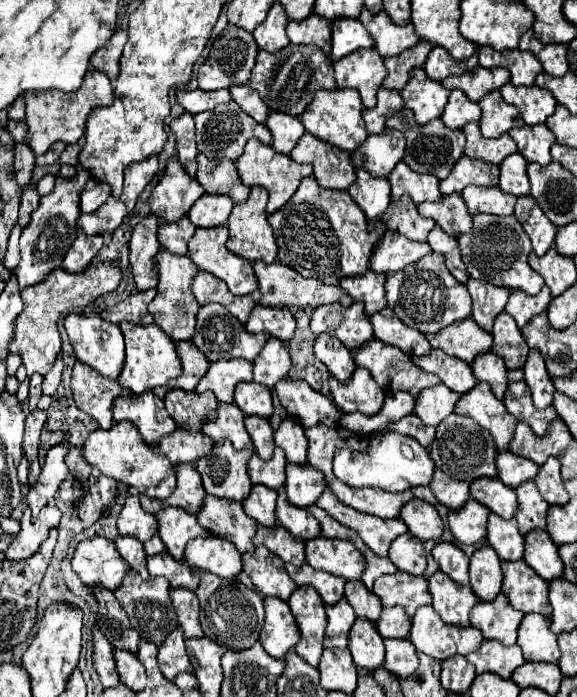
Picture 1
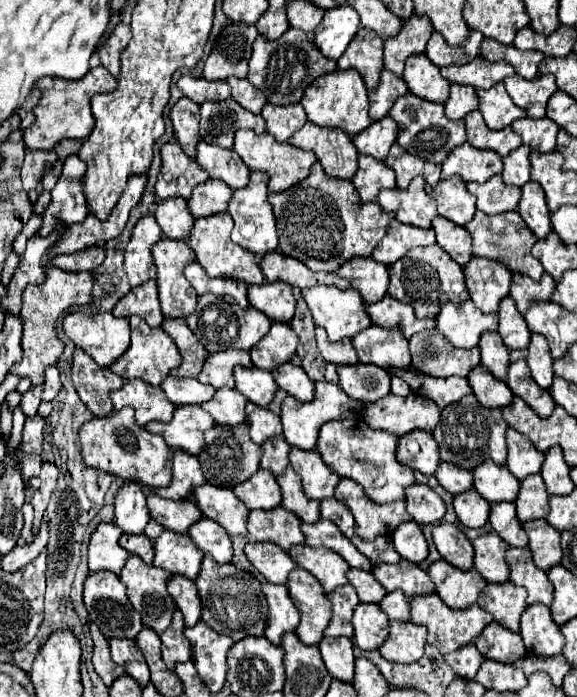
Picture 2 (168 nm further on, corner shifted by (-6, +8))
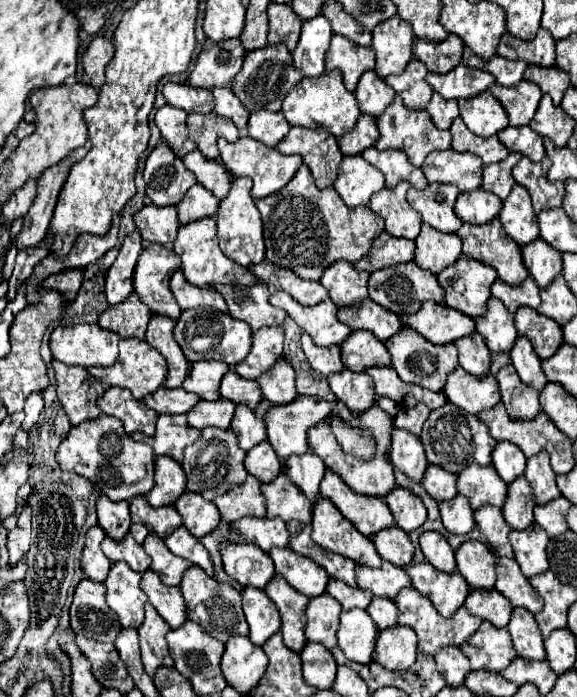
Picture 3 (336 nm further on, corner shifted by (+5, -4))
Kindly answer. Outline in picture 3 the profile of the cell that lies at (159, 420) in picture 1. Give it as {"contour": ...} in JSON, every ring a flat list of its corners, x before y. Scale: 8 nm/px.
{"contour":[[108,388,104,396,98,400,100,410,106,416,114,416,124,422,124,430,128,434,142,432,146,436,154,434,158,414,144,406,144,402,134,400,134,396,124,388]]}

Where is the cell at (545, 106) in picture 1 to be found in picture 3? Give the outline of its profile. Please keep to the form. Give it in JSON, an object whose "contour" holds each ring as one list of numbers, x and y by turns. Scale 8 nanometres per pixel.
{"contour":[[522,80,520,84,512,86,512,88,502,86,502,84,492,84,492,88,488,88,488,90,504,106,510,126,526,126,534,118,534,112,542,98,540,88,526,80]]}

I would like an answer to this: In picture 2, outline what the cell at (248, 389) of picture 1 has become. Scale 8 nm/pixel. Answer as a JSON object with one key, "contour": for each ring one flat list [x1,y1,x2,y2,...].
{"contour":[[235,366,235,388,253,404,267,406,277,390,277,384,273,380,273,374,259,368,243,368]]}

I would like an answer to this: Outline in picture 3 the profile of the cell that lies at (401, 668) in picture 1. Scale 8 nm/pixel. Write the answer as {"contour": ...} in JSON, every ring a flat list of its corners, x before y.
{"contour":[[408,626,386,628,378,636,372,660,390,672,408,670,416,660,416,642,418,638]]}

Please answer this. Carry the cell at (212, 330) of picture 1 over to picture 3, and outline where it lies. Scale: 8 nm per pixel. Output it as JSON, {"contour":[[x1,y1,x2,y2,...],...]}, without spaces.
{"contour":[[190,308,182,310,174,326,174,338,190,362,198,360,222,360,230,366,242,362,252,348,252,328,242,320,236,320,216,308]]}

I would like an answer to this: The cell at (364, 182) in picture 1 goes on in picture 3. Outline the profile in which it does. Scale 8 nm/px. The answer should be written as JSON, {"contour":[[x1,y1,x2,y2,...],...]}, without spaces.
{"contour":[[348,156,340,164,334,188,348,208,368,206,370,196,384,190,384,174,372,168,362,156]]}

